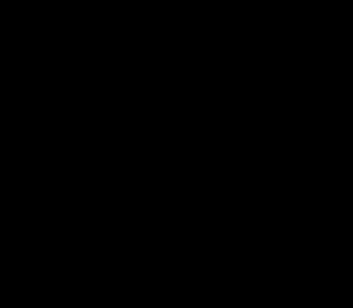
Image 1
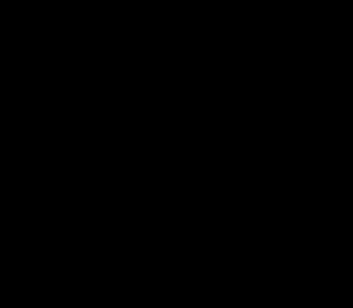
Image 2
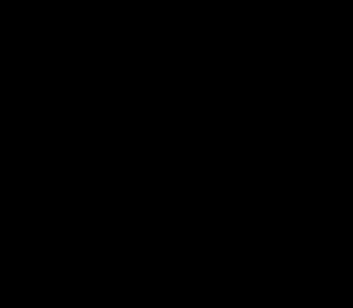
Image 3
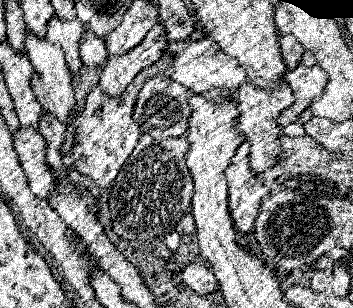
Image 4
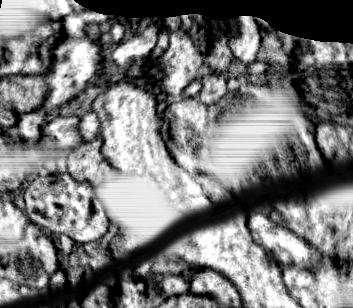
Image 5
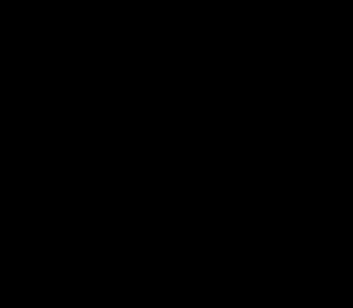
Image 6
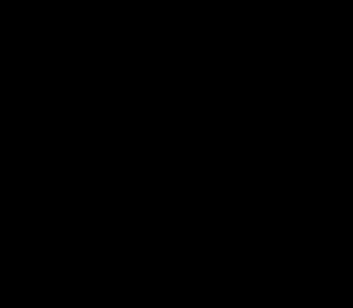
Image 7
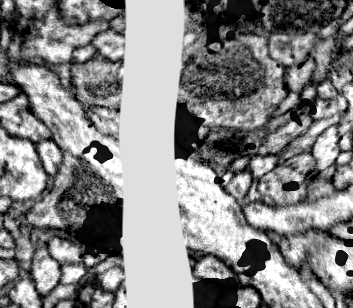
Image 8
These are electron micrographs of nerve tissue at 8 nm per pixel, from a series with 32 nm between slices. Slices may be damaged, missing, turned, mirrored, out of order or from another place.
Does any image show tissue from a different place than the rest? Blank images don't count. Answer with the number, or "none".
4

